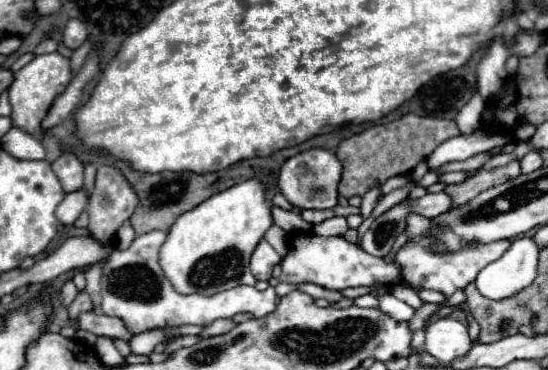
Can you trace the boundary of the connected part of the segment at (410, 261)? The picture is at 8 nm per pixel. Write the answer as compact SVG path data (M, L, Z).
M408 214L406 218L406 244L394 254L394 262L402 268L402 280L412 288L436 290L446 296L452 296L458 288L466 288L476 280L476 274L490 262L498 260L504 250L512 246L510 240L496 240L490 244L476 242L476 246L464 246L464 250L456 250L452 254L432 254L432 218L424 218L420 214Z

